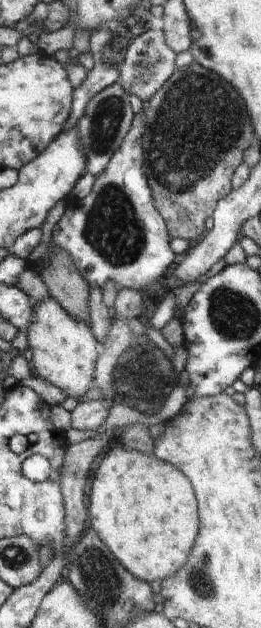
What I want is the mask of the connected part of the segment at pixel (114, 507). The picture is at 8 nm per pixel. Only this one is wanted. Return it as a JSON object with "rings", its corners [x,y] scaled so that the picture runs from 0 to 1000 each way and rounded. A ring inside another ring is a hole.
{"rings":[[[487,710],[414,713],[360,740],[330,791],[337,838],[364,842],[441,889],[517,920],[559,928],[625,924],[709,898],[755,854],[766,822],[732,766],[674,742]]]}

